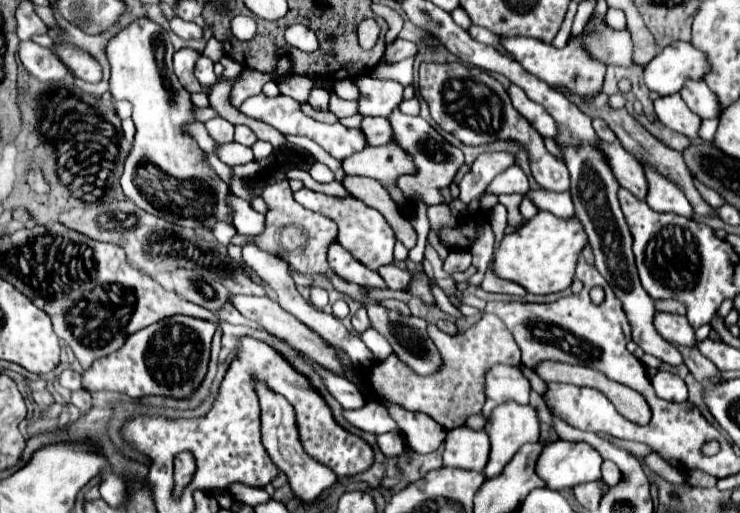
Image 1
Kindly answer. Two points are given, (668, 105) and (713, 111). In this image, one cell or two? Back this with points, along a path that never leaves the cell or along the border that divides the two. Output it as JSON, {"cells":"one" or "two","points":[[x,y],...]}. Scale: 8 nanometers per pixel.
{"cells":"two","points":[[679,93],[681,95],[681,98],[683,98],[684,103],[687,103],[687,106],[697,116],[700,116],[702,119]]}

